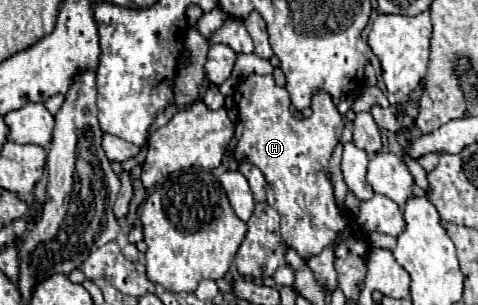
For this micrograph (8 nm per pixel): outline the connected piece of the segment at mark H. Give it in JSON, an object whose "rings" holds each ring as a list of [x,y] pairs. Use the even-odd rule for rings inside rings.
{"rings":[[[271,74],[247,76],[235,88],[233,98],[239,100],[239,120],[243,124],[243,136],[233,150],[235,162],[249,162],[263,172],[268,188],[266,202],[281,214],[283,242],[303,258],[319,254],[351,222],[335,206],[327,170],[331,152],[343,132],[341,114],[331,102],[331,96],[325,90],[317,90],[311,100],[311,116],[295,118],[287,90],[275,86]]]}

